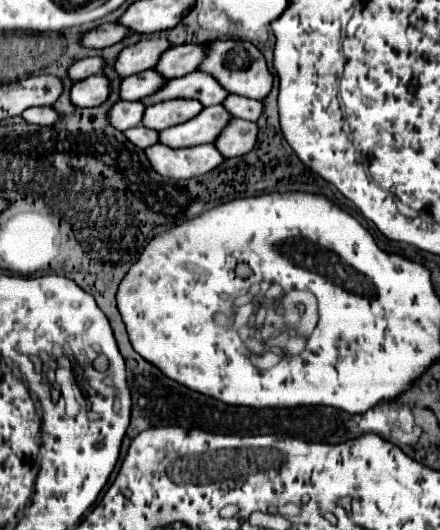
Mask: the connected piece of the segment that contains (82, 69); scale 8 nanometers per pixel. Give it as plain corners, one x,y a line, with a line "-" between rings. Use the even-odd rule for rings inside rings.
100,56
82,58
82,60
78,60
78,62
74,62
74,64
70,66
68,74
70,74
72,80
84,80
84,78
88,78
88,76
92,76
92,74
102,72
104,66
106,66
106,60
100,58

